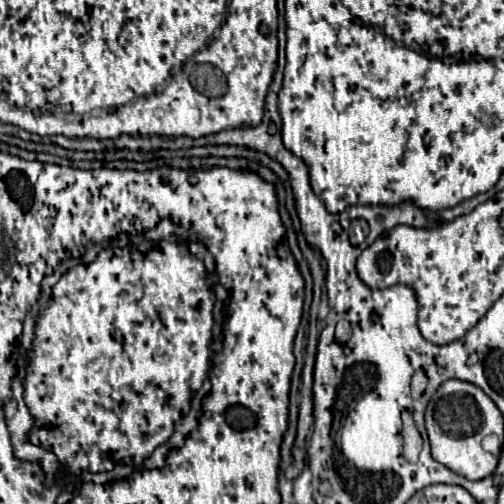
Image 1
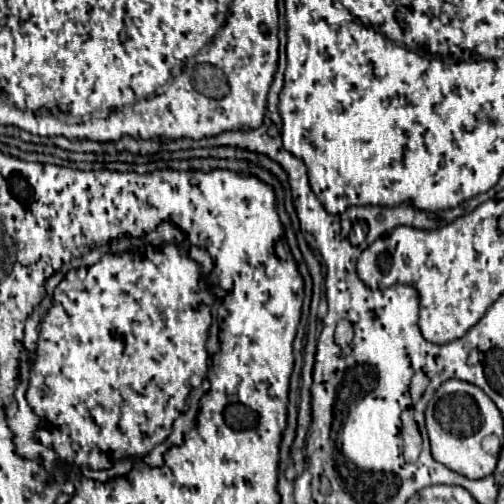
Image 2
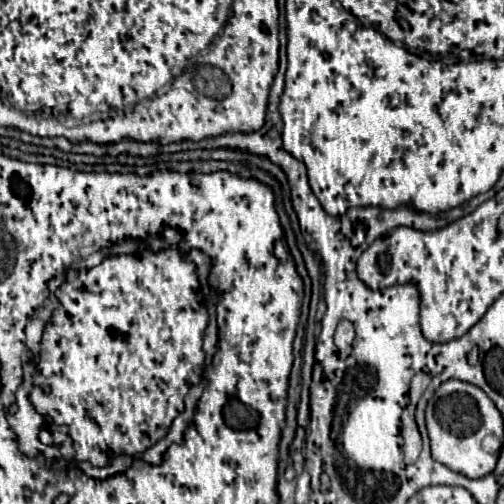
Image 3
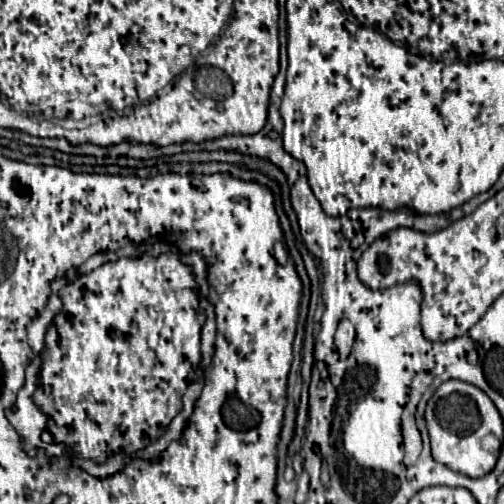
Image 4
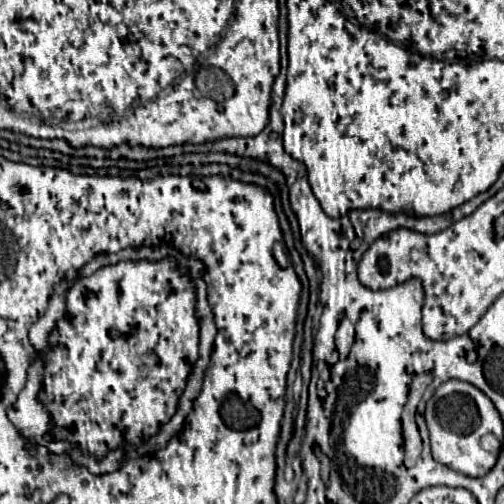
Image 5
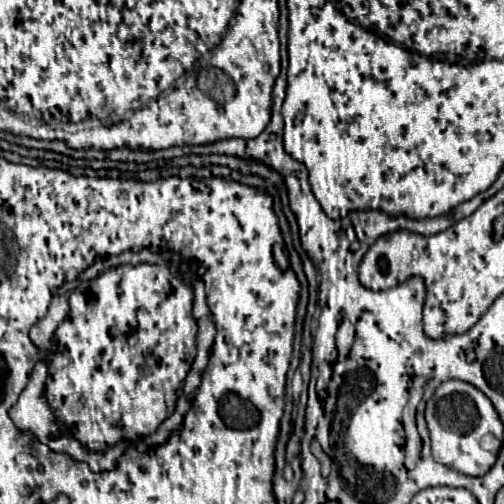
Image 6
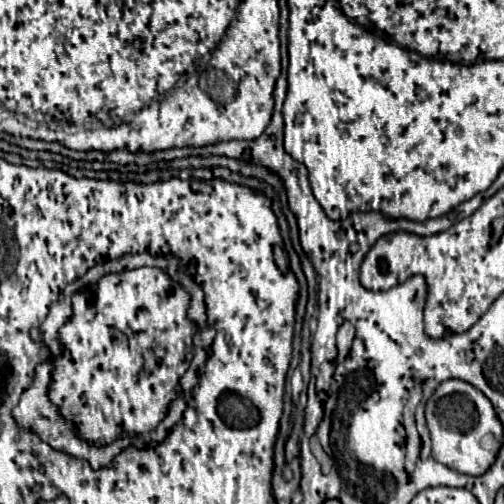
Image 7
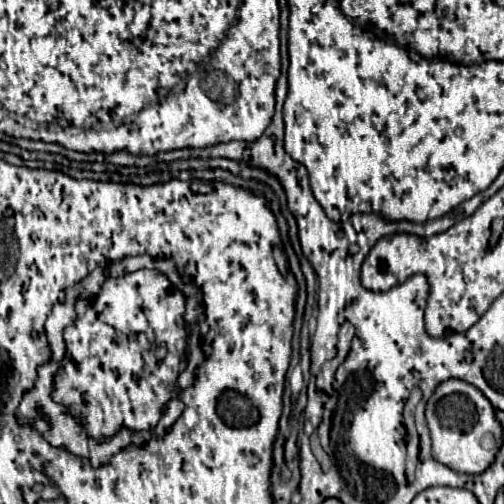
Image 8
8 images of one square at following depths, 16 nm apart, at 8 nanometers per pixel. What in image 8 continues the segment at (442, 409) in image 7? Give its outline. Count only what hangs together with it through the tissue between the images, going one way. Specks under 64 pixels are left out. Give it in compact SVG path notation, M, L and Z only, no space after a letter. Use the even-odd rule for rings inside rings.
M444 380L432 394L432 398L426 404L426 420L428 420L428 428L430 428L430 436L432 436L432 456L434 460L438 460L440 464L462 472L462 474L482 474L492 462L494 462L494 452L482 448L482 438L486 434L492 434L496 442L502 442L502 426L496 420L496 412L490 404L490 400L472 384L464 382L464 380Z

